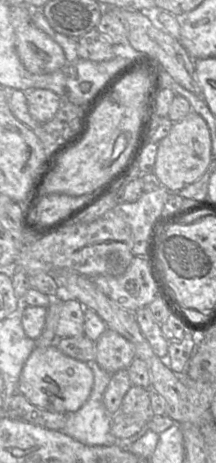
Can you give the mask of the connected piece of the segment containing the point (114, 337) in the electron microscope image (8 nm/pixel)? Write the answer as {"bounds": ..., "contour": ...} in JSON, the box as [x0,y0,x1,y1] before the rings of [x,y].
{"bounds":[95,328,135,374],"contour":[[[107,328],[96,341],[95,361],[110,374],[127,369],[135,358],[134,345],[116,331]]]}

